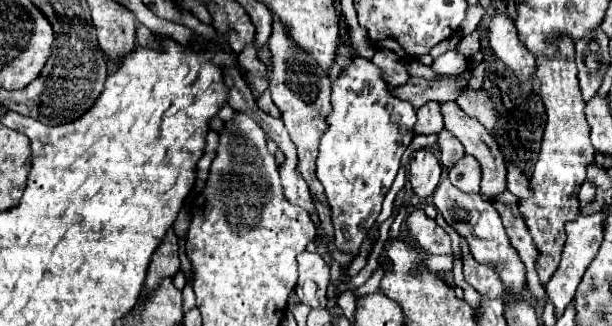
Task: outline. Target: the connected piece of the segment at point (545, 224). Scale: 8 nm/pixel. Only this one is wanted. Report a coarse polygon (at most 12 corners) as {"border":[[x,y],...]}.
{"border":[[575,50],[537,66],[547,126],[521,200],[547,284],[595,162]]}

